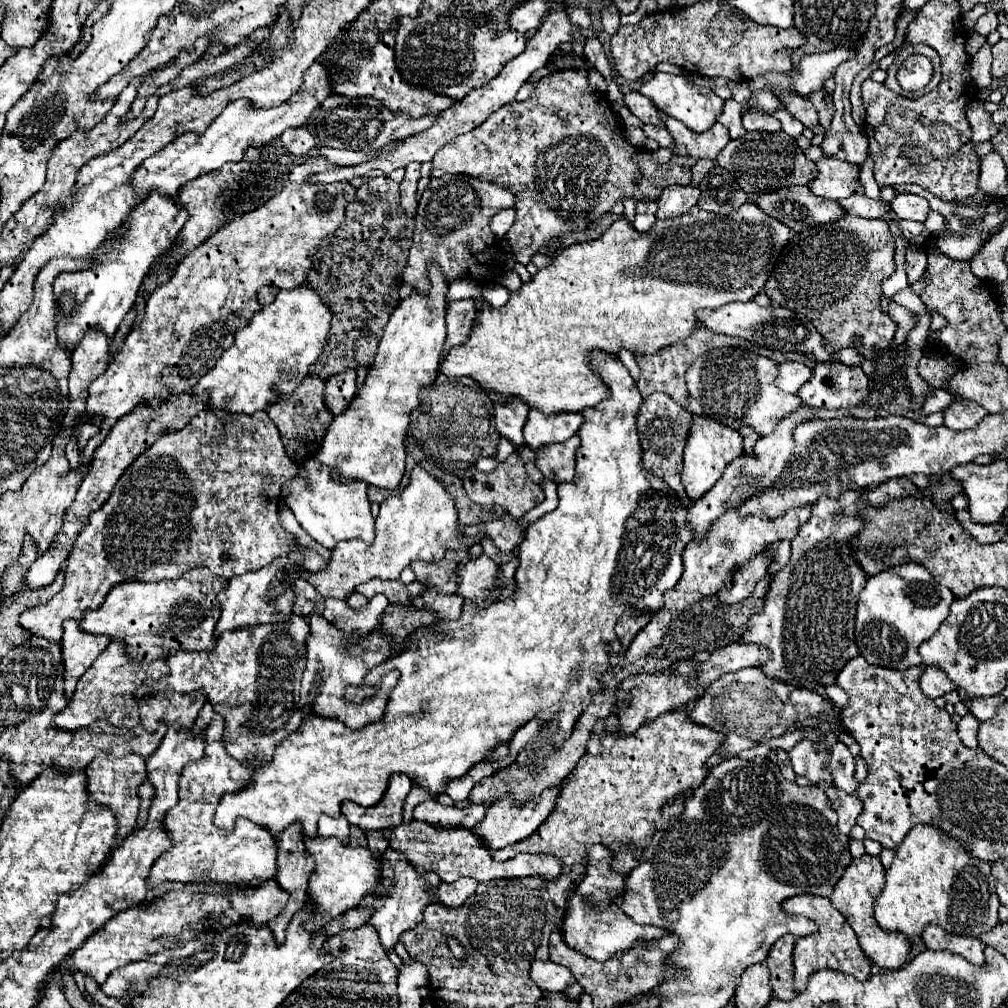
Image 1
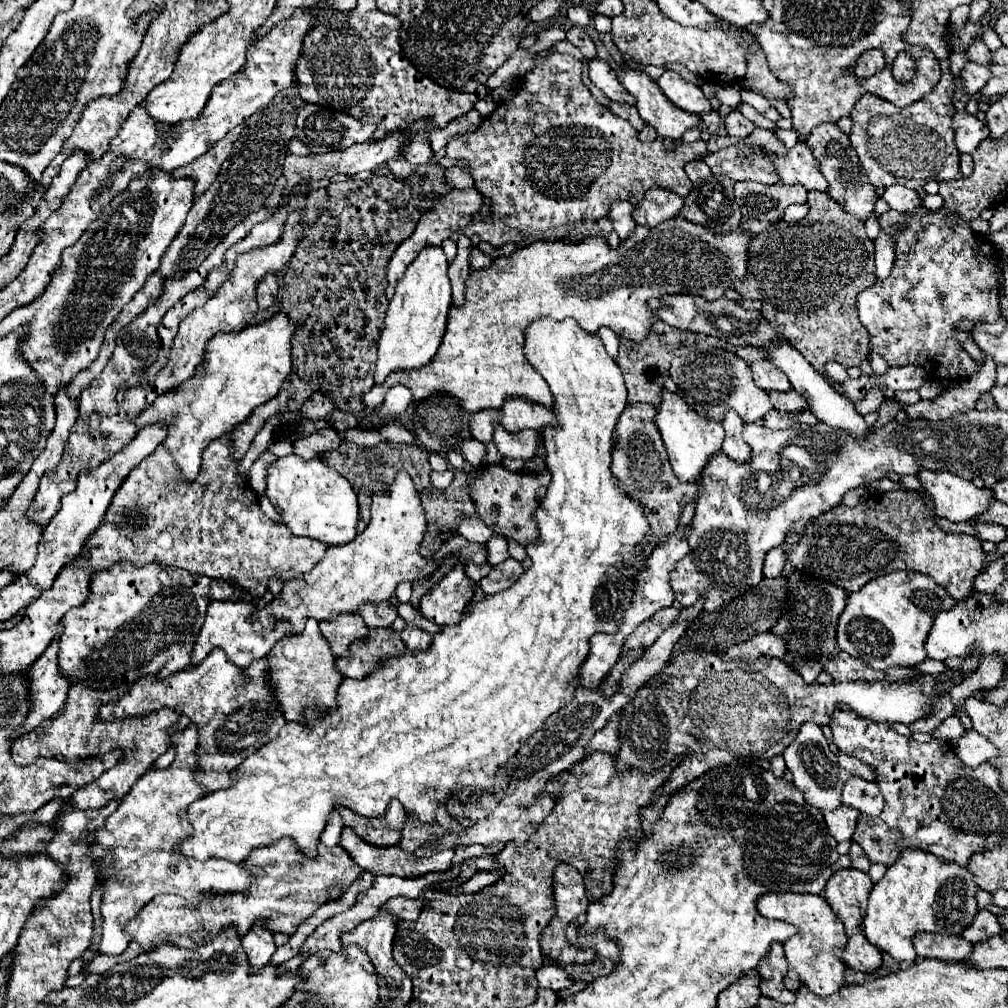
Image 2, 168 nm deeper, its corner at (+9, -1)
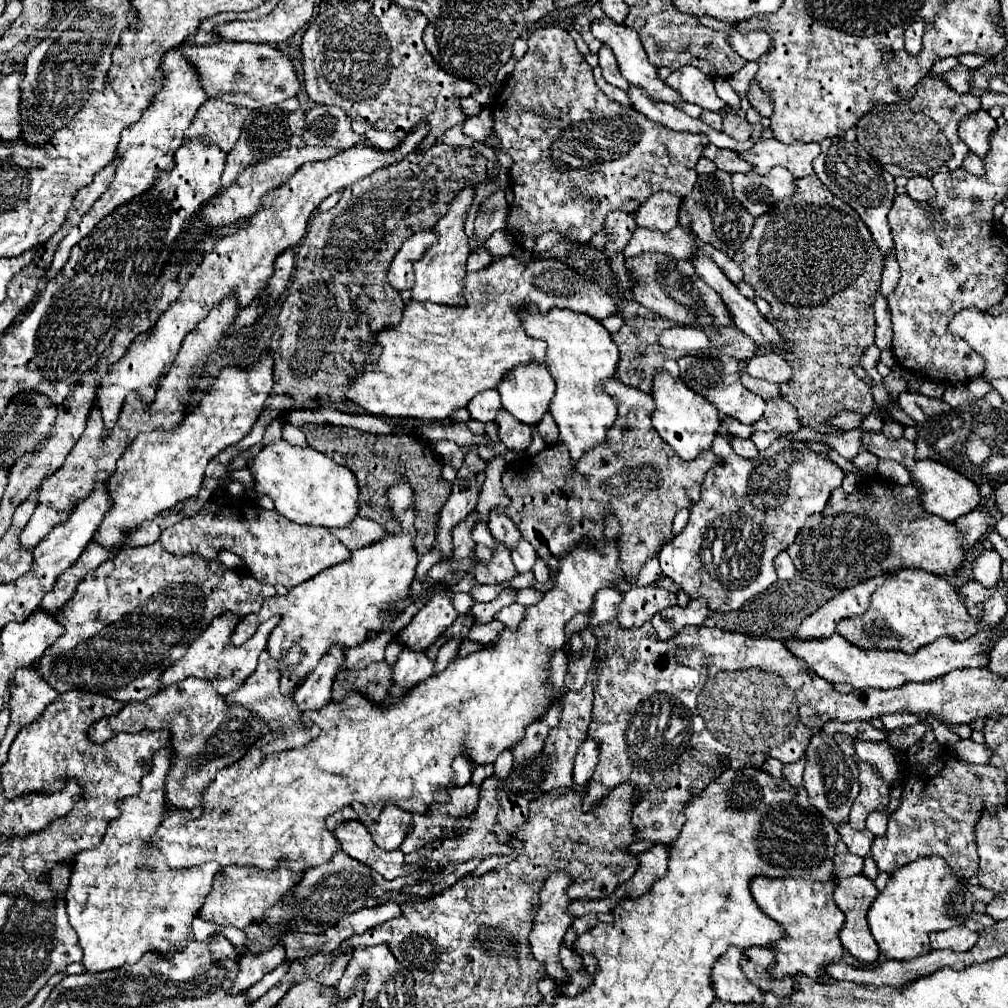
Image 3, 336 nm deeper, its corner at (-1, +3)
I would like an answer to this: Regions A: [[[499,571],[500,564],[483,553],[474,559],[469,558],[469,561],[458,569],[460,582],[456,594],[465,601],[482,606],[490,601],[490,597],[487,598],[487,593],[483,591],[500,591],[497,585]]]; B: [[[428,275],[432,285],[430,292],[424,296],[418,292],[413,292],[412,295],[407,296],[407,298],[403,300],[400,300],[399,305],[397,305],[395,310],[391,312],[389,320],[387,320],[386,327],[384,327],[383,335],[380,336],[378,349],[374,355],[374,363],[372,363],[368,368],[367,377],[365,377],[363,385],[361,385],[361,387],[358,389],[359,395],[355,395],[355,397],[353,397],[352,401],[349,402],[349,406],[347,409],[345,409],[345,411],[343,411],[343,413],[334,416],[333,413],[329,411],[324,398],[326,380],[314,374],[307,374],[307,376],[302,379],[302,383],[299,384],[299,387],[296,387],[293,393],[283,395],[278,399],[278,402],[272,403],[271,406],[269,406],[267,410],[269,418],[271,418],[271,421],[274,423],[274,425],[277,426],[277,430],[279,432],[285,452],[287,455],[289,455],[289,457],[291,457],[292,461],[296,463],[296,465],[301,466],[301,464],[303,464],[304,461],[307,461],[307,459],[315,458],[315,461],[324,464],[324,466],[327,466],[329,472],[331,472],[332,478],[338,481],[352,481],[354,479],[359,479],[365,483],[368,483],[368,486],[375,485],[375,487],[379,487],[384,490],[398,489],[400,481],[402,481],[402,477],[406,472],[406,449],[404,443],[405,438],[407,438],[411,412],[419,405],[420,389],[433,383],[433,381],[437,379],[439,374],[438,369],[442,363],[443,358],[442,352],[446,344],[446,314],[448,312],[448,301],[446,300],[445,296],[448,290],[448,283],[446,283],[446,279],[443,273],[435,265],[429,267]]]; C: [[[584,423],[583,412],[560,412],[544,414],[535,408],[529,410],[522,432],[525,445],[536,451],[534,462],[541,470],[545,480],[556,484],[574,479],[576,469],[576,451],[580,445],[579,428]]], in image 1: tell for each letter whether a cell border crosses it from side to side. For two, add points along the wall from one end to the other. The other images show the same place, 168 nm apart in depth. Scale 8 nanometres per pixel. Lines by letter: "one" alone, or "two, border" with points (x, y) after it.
A: one
B: two, border (334, 416), (323, 437), (314, 457)
C: two, border (577, 434), (573, 434), (563, 441), (535, 450)

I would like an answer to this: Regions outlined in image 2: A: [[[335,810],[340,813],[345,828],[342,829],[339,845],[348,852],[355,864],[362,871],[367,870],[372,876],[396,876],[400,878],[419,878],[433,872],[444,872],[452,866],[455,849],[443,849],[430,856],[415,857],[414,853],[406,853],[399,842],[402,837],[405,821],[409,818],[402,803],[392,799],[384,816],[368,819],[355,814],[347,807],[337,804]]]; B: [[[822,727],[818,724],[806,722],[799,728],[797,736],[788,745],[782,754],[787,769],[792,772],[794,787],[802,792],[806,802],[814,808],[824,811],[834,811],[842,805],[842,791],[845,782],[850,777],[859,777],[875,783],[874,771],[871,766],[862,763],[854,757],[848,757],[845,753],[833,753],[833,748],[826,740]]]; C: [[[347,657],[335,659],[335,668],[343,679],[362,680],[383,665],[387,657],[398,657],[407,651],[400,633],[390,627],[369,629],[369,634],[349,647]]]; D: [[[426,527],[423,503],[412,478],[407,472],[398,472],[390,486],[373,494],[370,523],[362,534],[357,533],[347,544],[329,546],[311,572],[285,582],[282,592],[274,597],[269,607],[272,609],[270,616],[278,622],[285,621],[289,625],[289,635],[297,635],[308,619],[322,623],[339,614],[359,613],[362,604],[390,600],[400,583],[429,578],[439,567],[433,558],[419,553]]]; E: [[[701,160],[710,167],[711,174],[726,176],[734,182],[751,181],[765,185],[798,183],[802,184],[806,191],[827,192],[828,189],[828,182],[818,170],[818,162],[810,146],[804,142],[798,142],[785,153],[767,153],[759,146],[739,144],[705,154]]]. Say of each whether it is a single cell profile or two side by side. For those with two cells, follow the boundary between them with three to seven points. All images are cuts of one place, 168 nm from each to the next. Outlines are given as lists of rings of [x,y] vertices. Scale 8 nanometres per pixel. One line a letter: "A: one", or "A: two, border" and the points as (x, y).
A: two, border (345, 827), (349, 826), (362, 839), (373, 845), (398, 845)
B: two, border (837, 754), (838, 762), (853, 776)
C: one
D: one
E: two, border (769, 153), (769, 161), (774, 166), (780, 182)

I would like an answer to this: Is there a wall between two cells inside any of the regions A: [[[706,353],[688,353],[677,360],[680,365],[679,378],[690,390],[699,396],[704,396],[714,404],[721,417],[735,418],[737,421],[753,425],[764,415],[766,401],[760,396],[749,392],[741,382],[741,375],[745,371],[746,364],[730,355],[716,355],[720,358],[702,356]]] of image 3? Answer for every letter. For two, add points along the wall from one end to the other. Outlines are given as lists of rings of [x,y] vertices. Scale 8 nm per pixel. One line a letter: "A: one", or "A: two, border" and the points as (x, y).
A: one

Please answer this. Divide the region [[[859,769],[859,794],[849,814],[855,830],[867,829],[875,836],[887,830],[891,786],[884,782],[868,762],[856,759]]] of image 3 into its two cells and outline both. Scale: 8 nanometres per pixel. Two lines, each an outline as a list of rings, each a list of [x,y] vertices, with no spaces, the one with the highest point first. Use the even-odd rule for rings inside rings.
[[[856,759],[859,769],[859,794],[849,814],[849,824],[864,830],[866,817],[872,811],[889,805],[891,786],[884,782],[868,762]]]
[[[888,806],[870,812],[866,817],[865,829],[875,834],[875,836],[882,836],[887,830],[889,817],[887,810],[889,810]]]

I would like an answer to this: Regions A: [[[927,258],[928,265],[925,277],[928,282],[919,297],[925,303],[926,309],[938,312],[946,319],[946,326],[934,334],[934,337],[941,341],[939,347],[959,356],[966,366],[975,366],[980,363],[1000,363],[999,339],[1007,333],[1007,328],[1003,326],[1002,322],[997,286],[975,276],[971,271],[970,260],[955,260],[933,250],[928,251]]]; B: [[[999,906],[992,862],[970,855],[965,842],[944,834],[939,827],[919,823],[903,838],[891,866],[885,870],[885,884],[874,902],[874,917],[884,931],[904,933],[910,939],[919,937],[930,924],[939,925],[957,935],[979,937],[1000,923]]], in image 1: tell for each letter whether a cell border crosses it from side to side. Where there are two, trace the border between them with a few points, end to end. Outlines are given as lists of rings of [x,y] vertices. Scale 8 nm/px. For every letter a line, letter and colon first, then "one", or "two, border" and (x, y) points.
A: one
B: one

